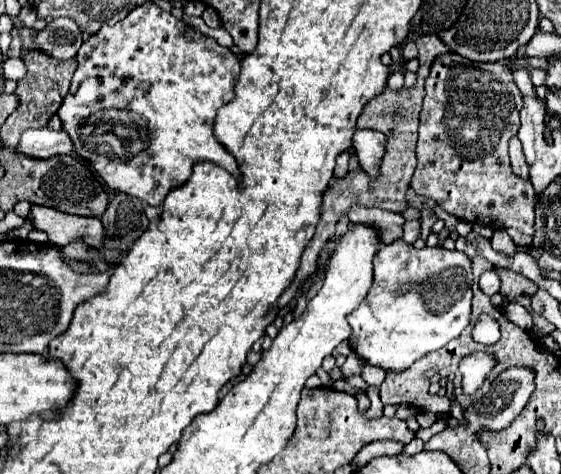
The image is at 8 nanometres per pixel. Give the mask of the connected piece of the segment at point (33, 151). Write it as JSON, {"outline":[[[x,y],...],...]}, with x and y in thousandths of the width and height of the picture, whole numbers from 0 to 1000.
{"outline":[[[52,270],[37,283],[30,316],[55,333],[91,333],[98,325],[130,325],[130,295],[116,274]]]}

